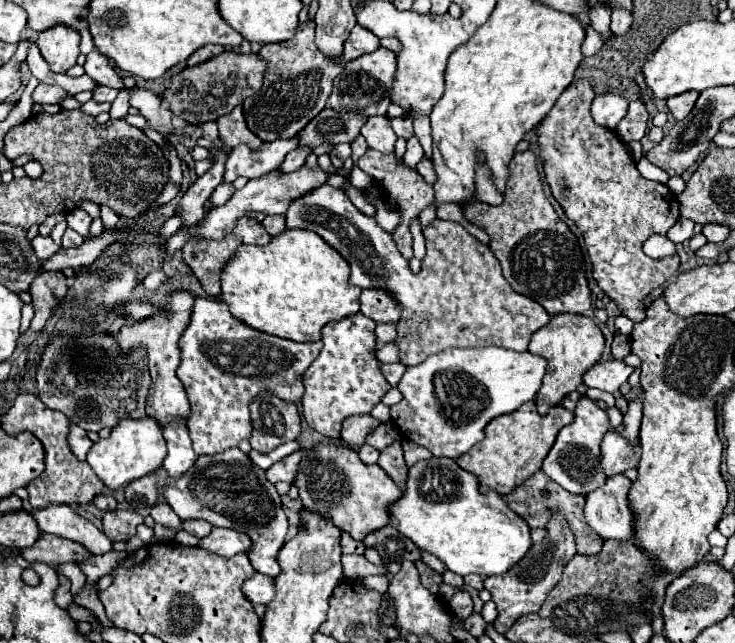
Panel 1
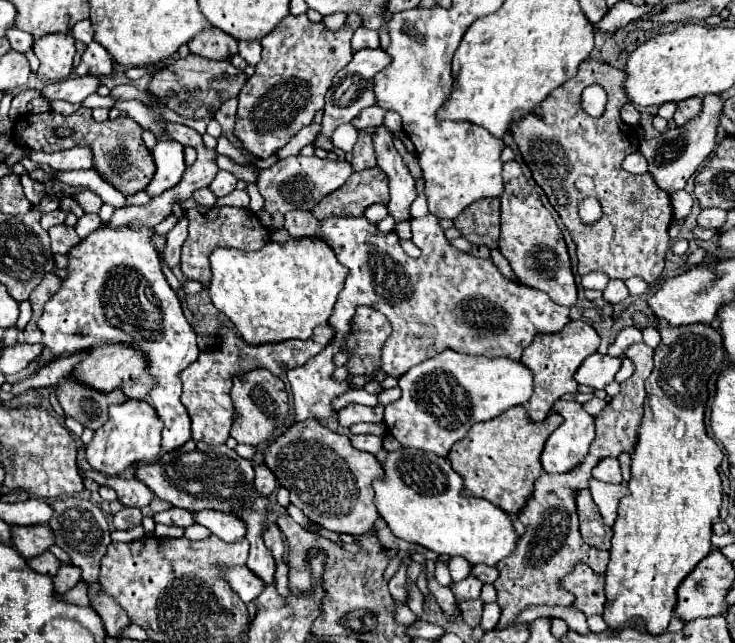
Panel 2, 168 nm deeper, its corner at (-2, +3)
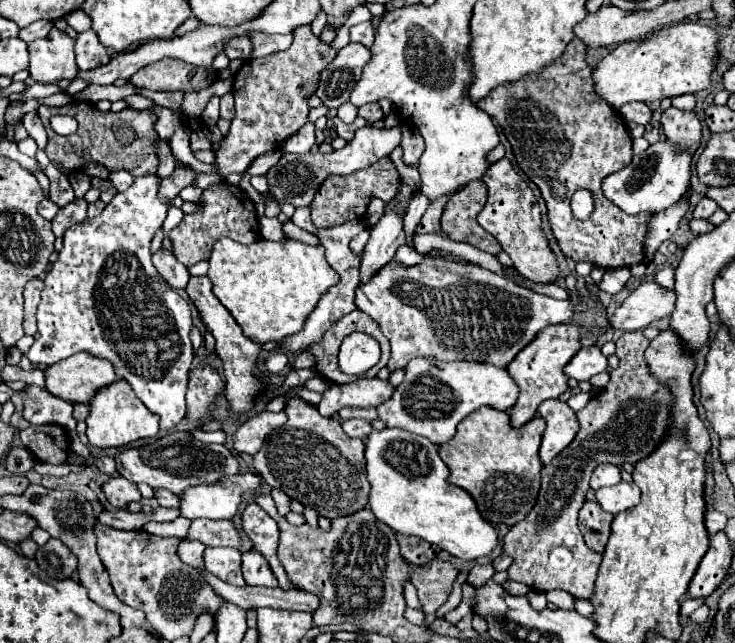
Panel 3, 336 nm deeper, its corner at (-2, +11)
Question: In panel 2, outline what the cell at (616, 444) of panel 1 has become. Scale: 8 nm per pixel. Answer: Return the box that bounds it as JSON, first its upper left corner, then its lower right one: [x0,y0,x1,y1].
[592,457,622,483]

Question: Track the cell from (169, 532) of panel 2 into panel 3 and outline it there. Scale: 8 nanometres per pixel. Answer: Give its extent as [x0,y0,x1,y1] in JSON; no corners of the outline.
[180,473,260,519]

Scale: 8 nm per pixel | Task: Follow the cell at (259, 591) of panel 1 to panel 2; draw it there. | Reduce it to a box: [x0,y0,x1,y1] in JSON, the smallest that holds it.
[222,567,264,603]

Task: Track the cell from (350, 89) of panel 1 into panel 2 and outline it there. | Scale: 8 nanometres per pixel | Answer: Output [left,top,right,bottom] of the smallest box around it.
[312,49,390,149]

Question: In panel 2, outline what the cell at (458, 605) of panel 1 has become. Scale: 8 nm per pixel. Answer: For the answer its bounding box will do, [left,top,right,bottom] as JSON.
[452,577,482,601]

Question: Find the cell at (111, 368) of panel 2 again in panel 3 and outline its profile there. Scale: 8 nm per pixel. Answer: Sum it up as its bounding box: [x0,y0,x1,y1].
[44,353,118,403]

